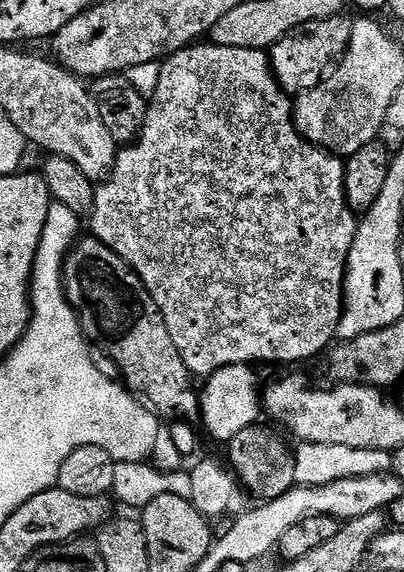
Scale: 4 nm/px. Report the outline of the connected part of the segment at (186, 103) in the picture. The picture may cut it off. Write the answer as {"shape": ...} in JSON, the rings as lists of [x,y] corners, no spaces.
{"shape":[[[191,44],[185,50],[176,51],[162,62],[160,84],[156,84],[156,92],[149,95],[146,119],[142,125],[142,131],[138,133],[133,142],[123,145],[119,149],[118,154],[114,157],[114,167],[94,191],[94,206],[88,215],[88,221],[90,221],[89,233],[103,242],[112,252],[116,252],[116,256],[123,258],[134,269],[138,279],[144,284],[144,288],[148,288],[152,300],[156,300],[156,308],[160,308],[160,312],[164,316],[168,336],[172,336],[172,344],[176,346],[176,352],[180,356],[180,360],[188,367],[191,375],[198,376],[198,374],[202,374],[201,376],[209,376],[215,374],[220,368],[255,364],[254,362],[306,362],[309,358],[316,357],[322,349],[325,351],[335,341],[338,320],[342,315],[342,283],[346,277],[346,261],[348,260],[348,252],[352,248],[352,240],[358,231],[359,219],[346,204],[346,189],[344,188],[346,168],[343,159],[339,155],[329,153],[319,146],[311,145],[295,128],[291,95],[287,94],[279,86],[278,81],[275,80],[270,69],[270,56],[267,51],[253,50],[252,48],[224,48],[213,44],[198,45],[202,44]]]}

